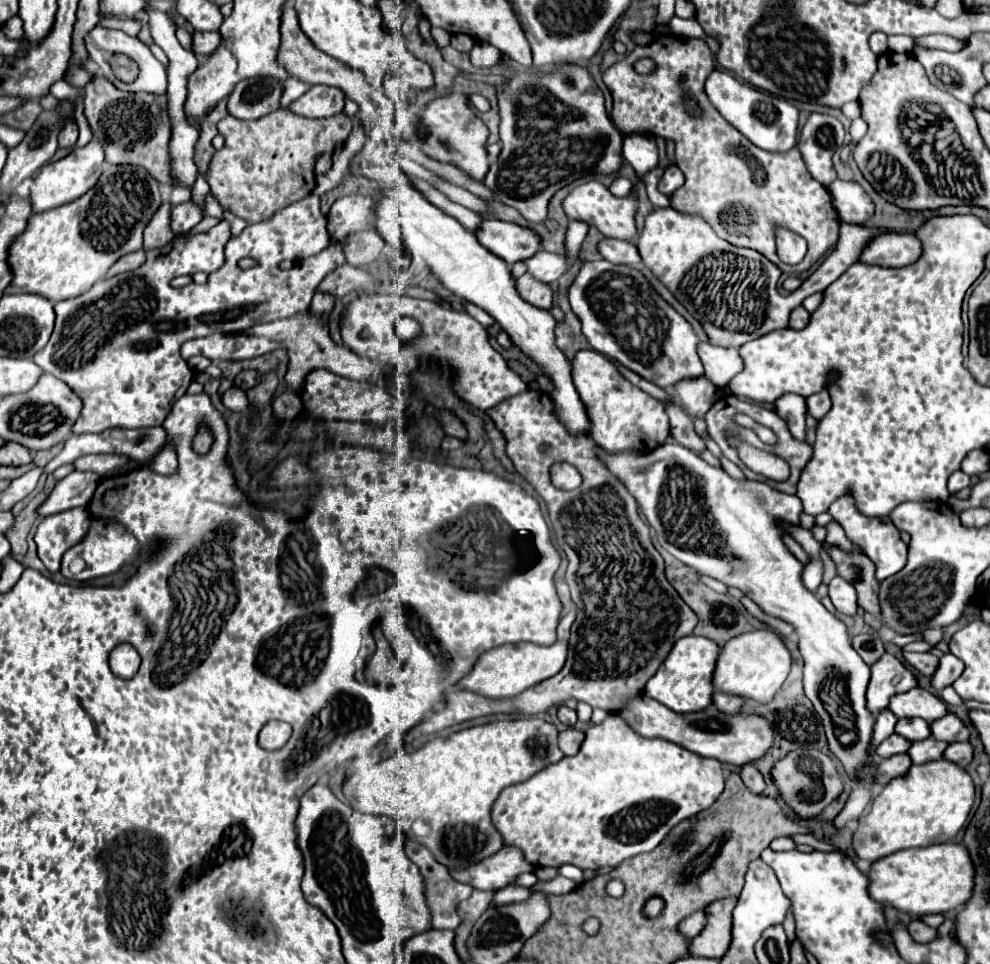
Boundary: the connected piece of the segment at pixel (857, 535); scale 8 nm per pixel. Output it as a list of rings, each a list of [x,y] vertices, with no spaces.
[[[850,494],[842,496],[833,502],[829,513],[831,513],[831,517],[845,529],[847,537],[849,537],[853,543],[861,545],[861,549],[865,551],[865,555],[875,563],[875,567],[877,567],[875,577],[877,577],[879,581],[891,577],[893,573],[897,573],[897,571],[901,571],[901,569],[905,567],[905,561],[907,561],[907,545],[901,541],[897,527],[895,527],[889,519],[865,517],[865,515],[861,515]]]

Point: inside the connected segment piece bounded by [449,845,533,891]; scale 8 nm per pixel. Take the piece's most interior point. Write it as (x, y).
(493, 873)

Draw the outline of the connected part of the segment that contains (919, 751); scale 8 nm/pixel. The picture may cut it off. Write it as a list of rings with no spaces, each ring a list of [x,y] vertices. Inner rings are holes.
[[[927,737],[923,741],[915,741],[909,749],[909,755],[913,759],[913,763],[927,763],[927,761],[935,761],[943,757],[943,751],[947,749],[949,743],[945,741],[937,741],[935,737]]]

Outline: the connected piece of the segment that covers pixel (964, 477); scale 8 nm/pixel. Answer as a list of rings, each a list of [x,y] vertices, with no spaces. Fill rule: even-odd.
[[[955,471],[951,477],[949,477],[949,483],[947,483],[947,489],[949,489],[949,493],[951,495],[955,495],[957,491],[961,491],[961,489],[965,489],[965,487],[969,487],[969,475],[967,473],[963,473],[963,471]]]

